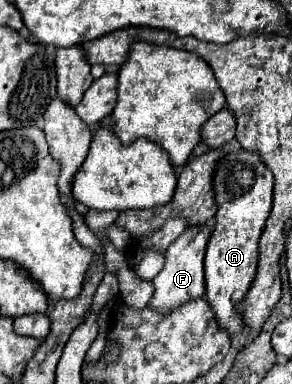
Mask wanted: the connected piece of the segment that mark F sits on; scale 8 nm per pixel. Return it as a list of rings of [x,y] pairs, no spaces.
[[[194,226],[186,228],[182,236],[178,236],[166,250],[166,264],[162,272],[152,280],[154,284],[154,294],[148,302],[150,308],[154,308],[160,314],[170,314],[174,308],[180,308],[182,304],[202,298],[204,296],[204,252],[206,252],[206,242],[210,238],[208,226]]]

